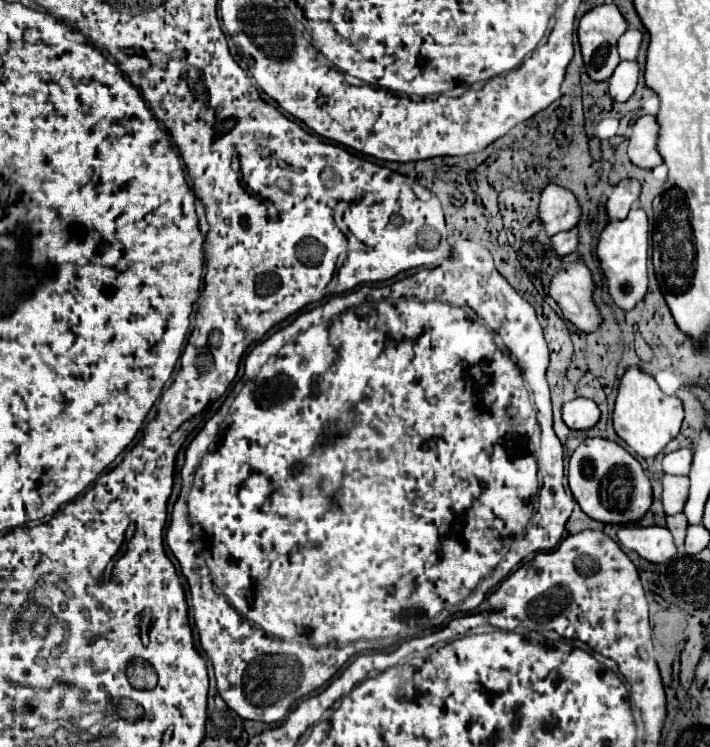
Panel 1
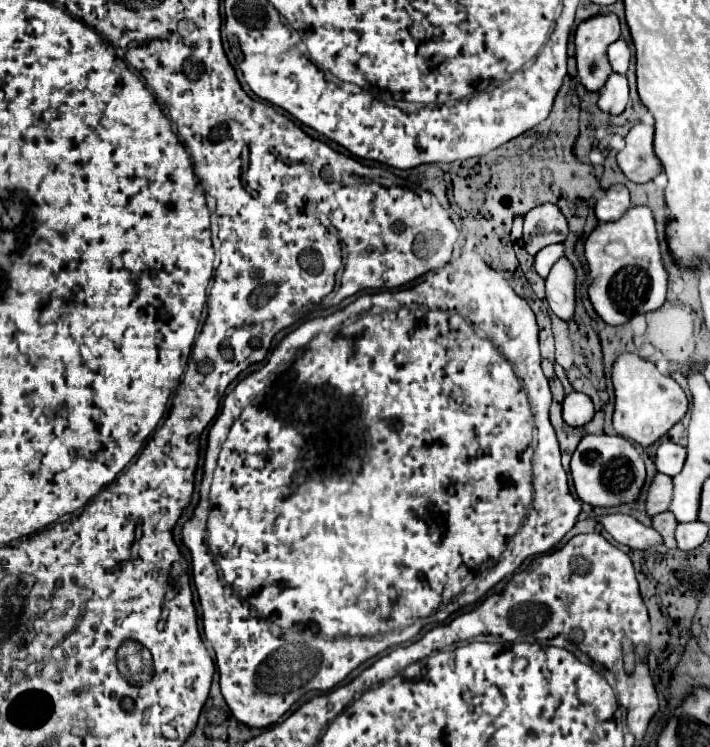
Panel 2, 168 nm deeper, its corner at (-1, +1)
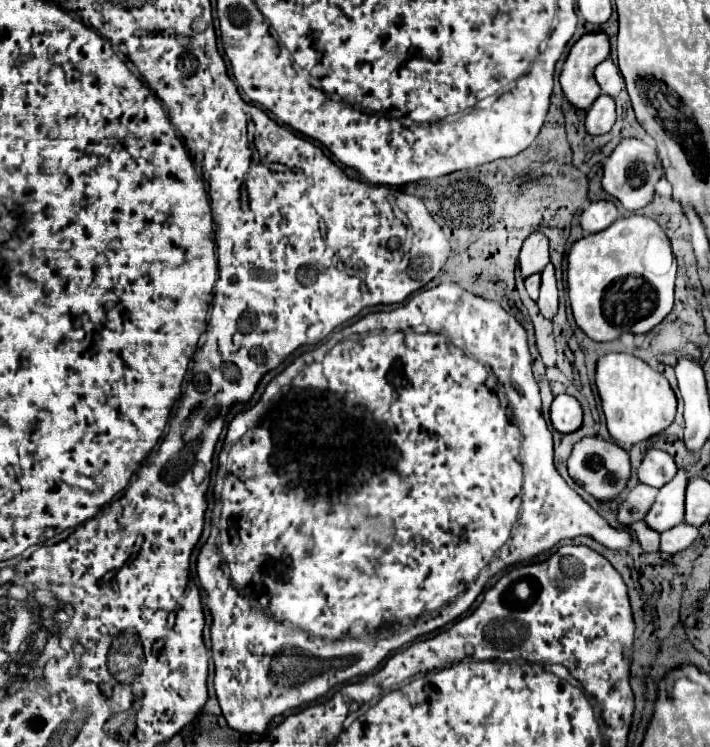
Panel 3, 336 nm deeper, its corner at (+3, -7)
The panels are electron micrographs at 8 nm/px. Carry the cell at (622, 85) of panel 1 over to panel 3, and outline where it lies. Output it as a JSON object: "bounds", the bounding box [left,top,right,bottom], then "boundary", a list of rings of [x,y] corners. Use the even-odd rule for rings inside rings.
{"bounds":[585,94,615,134],"boundary":[[[601,94],[591,110],[587,110],[587,118],[585,118],[585,128],[589,134],[607,134],[613,124],[615,124],[615,100],[607,94]]]}

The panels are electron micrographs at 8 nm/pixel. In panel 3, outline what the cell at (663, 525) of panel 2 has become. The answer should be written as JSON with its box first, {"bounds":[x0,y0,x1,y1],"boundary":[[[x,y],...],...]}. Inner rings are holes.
{"bounds":[631,520,661,552],"boundary":[[[643,520],[641,522],[635,522],[635,524],[631,524],[631,530],[637,536],[637,540],[639,540],[639,544],[641,544],[641,548],[645,552],[659,552],[661,534],[657,530],[649,528],[647,522],[643,522]]]}

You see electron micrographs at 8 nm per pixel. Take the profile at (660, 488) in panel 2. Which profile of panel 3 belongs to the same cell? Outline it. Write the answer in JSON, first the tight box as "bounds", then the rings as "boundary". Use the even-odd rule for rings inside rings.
{"bounds":[617,484,659,526],"boundary":[[[639,484],[637,488],[633,488],[629,492],[629,496],[621,502],[619,510],[617,510],[619,522],[625,524],[625,526],[629,526],[633,522],[643,520],[645,514],[651,510],[657,494],[659,494],[659,490],[657,488],[651,488],[647,484]]]}

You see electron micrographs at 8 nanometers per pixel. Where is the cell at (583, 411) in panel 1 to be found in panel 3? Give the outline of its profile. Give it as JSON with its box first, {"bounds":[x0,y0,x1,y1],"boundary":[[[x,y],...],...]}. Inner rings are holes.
{"bounds":[551,394,583,434],"boundary":[[[559,394],[555,396],[551,404],[551,424],[557,432],[569,434],[581,428],[583,422],[583,410],[581,404],[569,396],[569,394]]]}

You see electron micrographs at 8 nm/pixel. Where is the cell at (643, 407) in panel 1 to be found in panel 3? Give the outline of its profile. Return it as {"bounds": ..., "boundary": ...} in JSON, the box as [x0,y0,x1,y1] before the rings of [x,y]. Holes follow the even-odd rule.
{"bounds":[597,354,677,448],"boundary":[[[605,354],[597,362],[597,390],[601,396],[607,430],[623,448],[631,448],[669,428],[677,414],[677,396],[667,378],[631,354]]]}

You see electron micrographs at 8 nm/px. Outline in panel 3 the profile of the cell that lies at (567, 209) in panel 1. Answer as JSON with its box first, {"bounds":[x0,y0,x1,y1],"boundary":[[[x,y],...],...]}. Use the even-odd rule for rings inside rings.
{"bounds":[519,232,549,278],"boundary":[[[531,232],[523,246],[521,246],[521,254],[519,254],[519,266],[521,266],[521,274],[523,278],[541,272],[549,262],[549,240],[543,232]]]}

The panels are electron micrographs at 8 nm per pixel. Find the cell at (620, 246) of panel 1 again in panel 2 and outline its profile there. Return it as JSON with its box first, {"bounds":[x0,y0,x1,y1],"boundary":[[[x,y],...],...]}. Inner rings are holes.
{"bounds":[585,206,667,326],"boundary":[[[647,206],[629,208],[617,222],[599,224],[585,240],[585,260],[589,268],[589,300],[597,316],[609,324],[619,326],[629,322],[635,314],[647,314],[663,306],[667,298],[667,270],[661,256],[655,218]],[[609,244],[619,244],[619,258],[607,254]]]}

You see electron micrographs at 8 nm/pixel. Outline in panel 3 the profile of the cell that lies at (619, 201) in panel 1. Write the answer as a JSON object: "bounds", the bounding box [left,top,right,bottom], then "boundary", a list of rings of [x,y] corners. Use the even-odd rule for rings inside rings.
{"bounds":[581,200,619,234],"boundary":[[[599,200],[599,202],[591,202],[591,206],[583,210],[581,226],[587,234],[593,234],[605,230],[617,218],[619,218],[619,210],[615,208],[615,204],[611,200]]]}

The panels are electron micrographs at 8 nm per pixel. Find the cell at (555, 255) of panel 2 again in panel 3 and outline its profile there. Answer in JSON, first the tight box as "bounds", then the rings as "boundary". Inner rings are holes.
{"bounds":[525,272,541,300],"boundary":[[[537,272],[537,274],[531,274],[527,280],[525,280],[525,288],[527,288],[527,292],[529,292],[529,296],[533,298],[533,300],[537,300],[537,296],[539,296],[539,286],[541,286],[541,274]]]}

